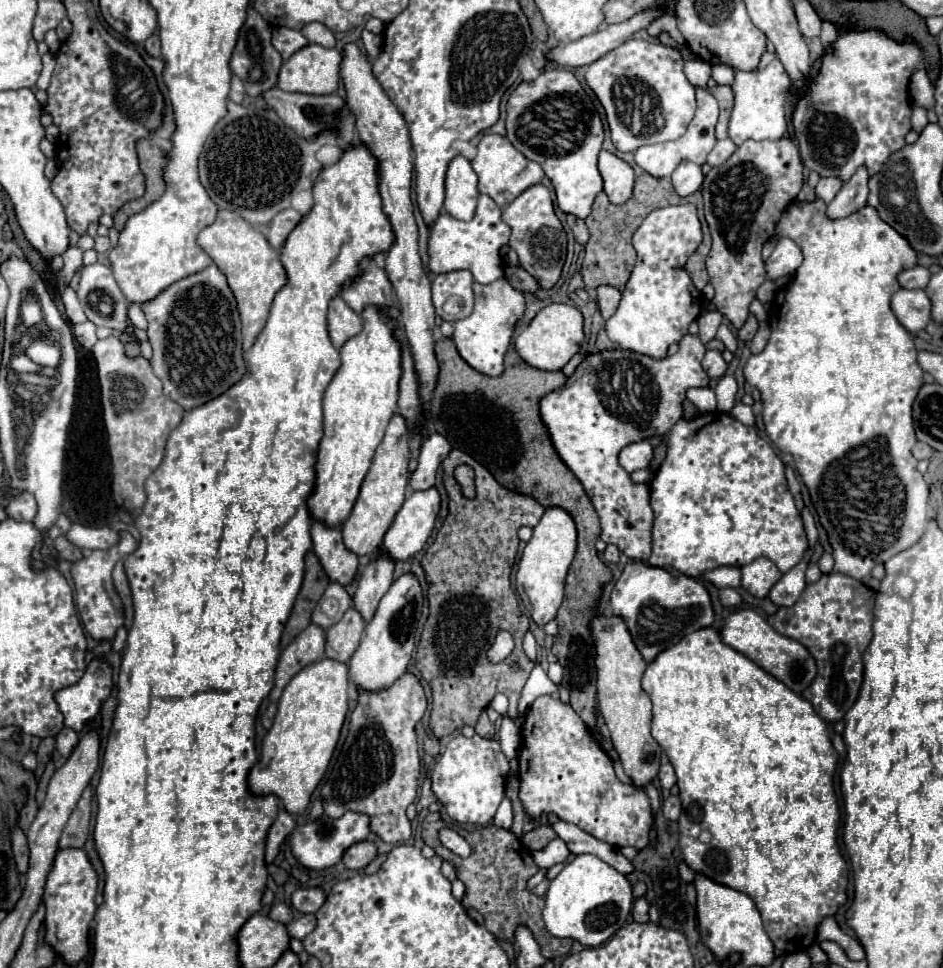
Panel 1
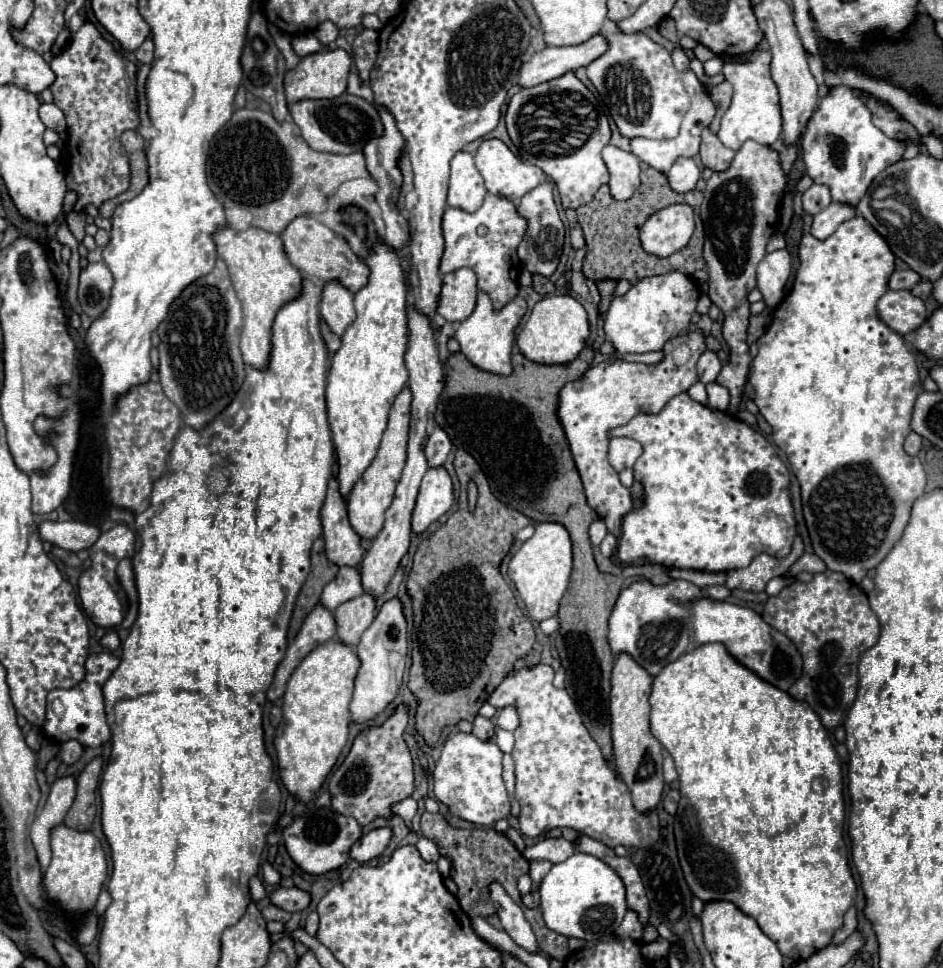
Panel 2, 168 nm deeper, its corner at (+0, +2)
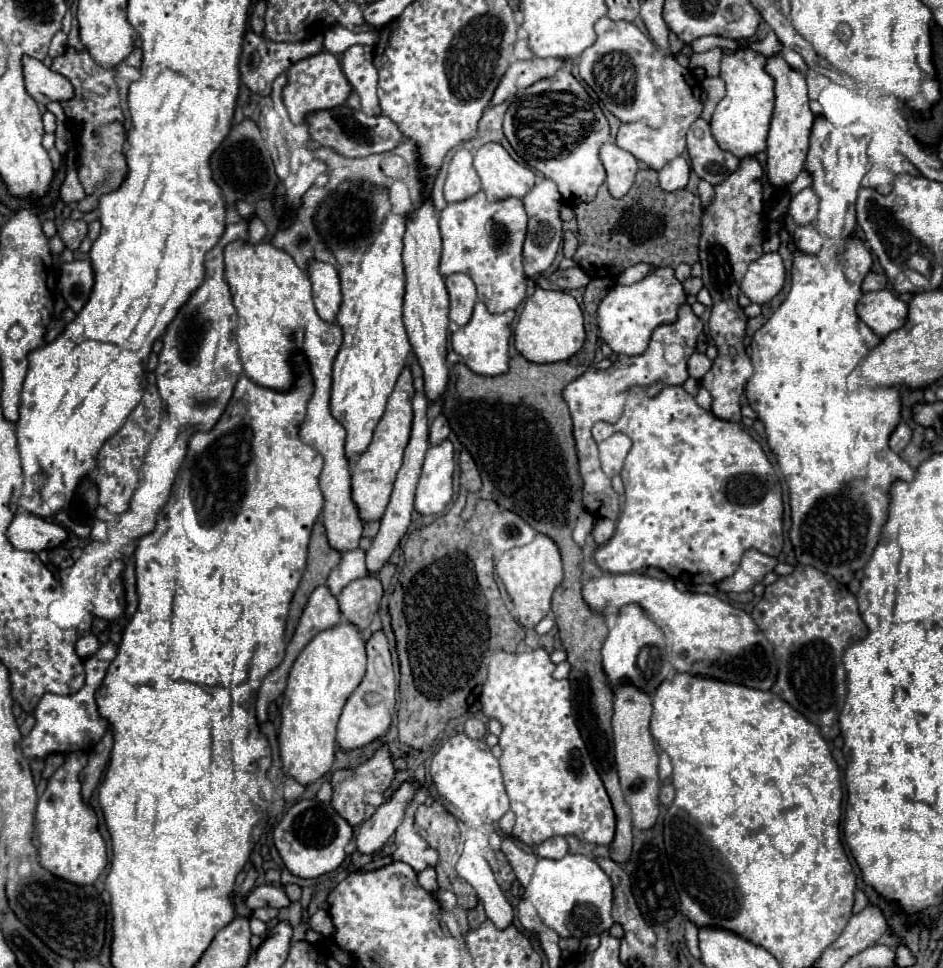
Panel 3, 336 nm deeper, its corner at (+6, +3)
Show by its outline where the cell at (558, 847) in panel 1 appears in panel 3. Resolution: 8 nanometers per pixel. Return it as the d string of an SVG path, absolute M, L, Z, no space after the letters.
M553 836L537 846L537 856L541 858L563 858L567 854L567 842L561 836Z

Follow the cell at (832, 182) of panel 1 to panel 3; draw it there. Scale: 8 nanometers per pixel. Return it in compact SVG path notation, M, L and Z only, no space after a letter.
M805 188L805 190L801 190L799 194L793 196L791 206L789 206L789 214L793 216L793 220L797 224L815 222L817 212L819 212L819 198L811 188Z

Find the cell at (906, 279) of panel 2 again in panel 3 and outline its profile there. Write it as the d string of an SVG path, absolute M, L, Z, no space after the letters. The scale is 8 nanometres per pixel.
M869 272L869 274L867 274L867 278L865 278L865 282L863 282L863 286L861 286L861 290L863 290L863 292L883 290L883 288L887 288L887 282L889 282L889 278L887 278L885 274Z

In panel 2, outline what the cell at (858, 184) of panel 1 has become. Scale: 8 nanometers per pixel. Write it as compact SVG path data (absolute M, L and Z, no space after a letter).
M831 203L827 209L823 209L821 213L817 213L813 217L811 223L811 235L819 241L825 241L827 237L831 237L835 233L835 229L843 223L849 221L851 217L855 217L855 209L851 205L843 205L843 203Z

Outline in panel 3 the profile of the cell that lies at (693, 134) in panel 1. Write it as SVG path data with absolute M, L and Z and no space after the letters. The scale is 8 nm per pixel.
M663 56L663 78L665 78L665 86L657 92L657 102L659 104L667 104L667 122L653 130L649 128L645 122L633 122L633 124L621 124L619 134L617 134L617 146L631 152L637 160L645 162L649 168L653 170L661 170L669 160L677 158L683 154L685 150L685 134L689 130L689 126L701 116L703 104L701 100L693 94L693 87L688 84L687 76L692 73L681 66L674 57Z

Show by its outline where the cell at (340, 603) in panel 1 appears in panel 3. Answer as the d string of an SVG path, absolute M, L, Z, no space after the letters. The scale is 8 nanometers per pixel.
M353 550L353 552L343 552L341 554L341 562L337 564L337 568L333 568L333 572L327 578L327 588L331 590L333 596L339 596L339 592L353 580L367 576L367 568L365 568L365 552L363 550Z

